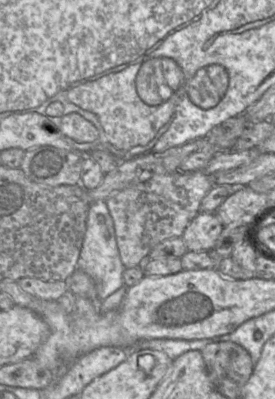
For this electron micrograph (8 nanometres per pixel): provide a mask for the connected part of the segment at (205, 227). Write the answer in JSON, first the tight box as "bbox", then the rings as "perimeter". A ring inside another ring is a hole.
{"bbox":[181,212,224,251],"perimeter":[[[215,212],[199,213],[188,224],[181,238],[188,251],[208,251],[215,247],[224,227]]]}

